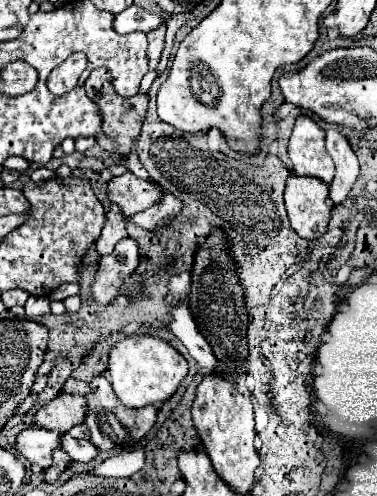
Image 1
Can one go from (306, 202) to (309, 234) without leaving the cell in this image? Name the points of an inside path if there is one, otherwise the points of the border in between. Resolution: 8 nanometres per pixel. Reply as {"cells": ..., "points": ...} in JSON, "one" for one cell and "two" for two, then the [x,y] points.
{"cells":"one","points":[[306,214],[307,232]]}

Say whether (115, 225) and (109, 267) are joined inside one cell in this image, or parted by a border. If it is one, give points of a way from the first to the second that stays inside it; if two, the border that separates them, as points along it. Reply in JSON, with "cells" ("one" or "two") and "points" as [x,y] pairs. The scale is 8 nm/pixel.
{"cells":"two","points":[[101,256],[111,254],[114,251],[116,244],[120,242],[120,240],[123,240],[124,238],[128,237]]}

